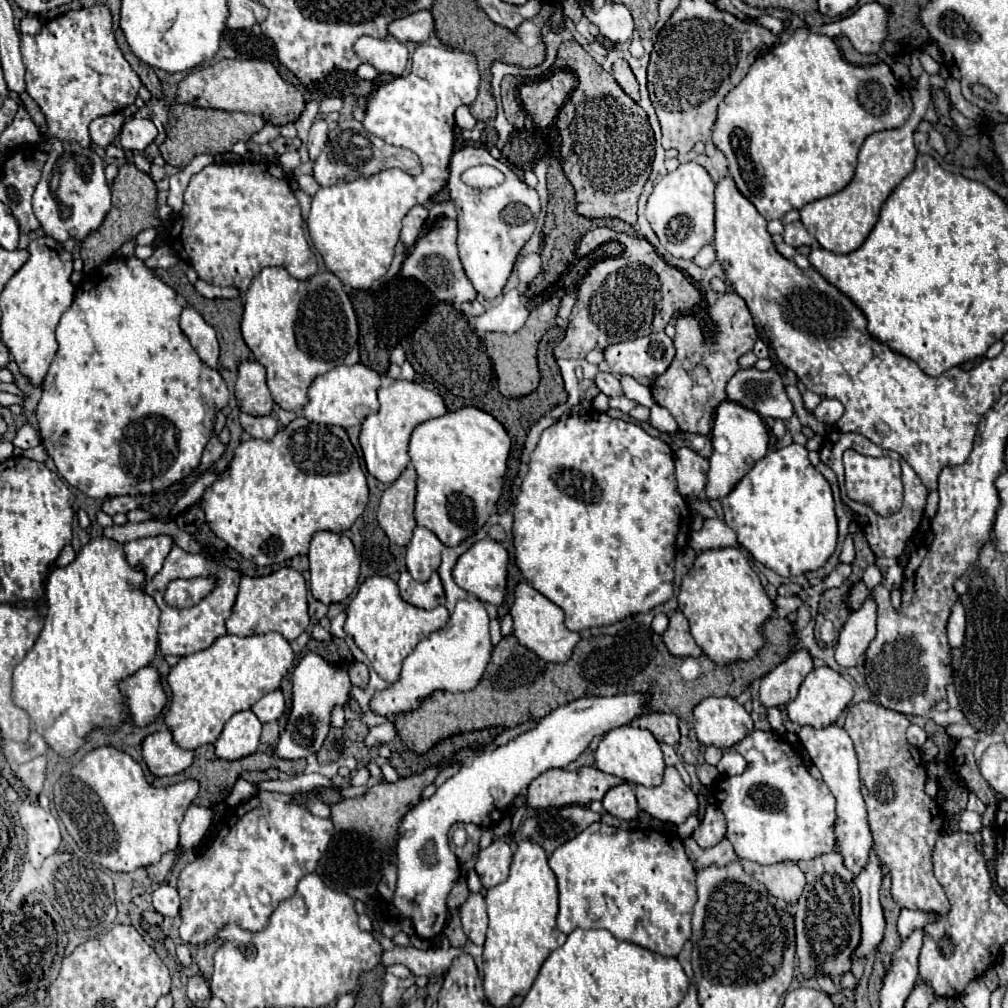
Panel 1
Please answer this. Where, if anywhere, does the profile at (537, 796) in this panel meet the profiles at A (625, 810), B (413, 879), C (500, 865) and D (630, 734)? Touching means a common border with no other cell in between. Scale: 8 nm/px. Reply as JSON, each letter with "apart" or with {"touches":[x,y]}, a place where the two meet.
{"A":{"touches":[611,787]},"B":{"touches":[542,773]},"C":"apart","D":{"touches":[609,773]}}

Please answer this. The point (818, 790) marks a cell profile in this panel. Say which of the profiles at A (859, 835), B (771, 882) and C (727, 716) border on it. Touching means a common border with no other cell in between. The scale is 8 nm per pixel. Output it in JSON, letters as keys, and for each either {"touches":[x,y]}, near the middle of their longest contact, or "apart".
{"A":{"touches":[835,809]},"B":{"touches":[768,864]},"C":{"touches":[742,739]}}

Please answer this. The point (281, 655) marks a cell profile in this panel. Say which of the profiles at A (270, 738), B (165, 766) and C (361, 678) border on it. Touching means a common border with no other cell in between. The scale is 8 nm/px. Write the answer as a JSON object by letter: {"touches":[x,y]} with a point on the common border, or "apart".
{"A":"apart","B":{"touches":[176,743]},"C":"apart"}

